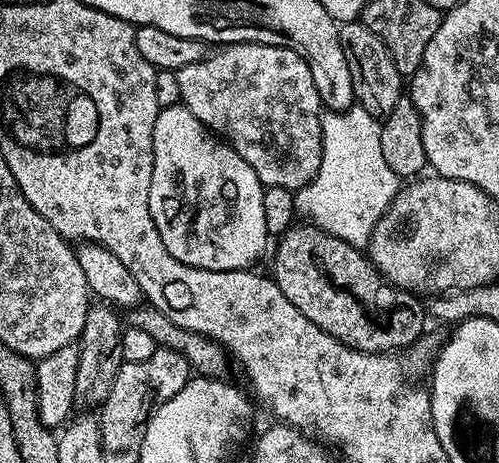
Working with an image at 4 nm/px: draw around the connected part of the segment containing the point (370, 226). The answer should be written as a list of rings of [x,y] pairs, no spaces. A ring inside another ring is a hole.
[[[354,106],[347,111],[327,111],[321,125],[321,165],[317,173],[300,191],[295,192],[295,209],[304,220],[310,221],[325,233],[341,237],[349,245],[366,248],[377,221],[389,209],[401,186],[401,177],[389,169],[381,153],[380,120],[373,118],[364,107]]]

